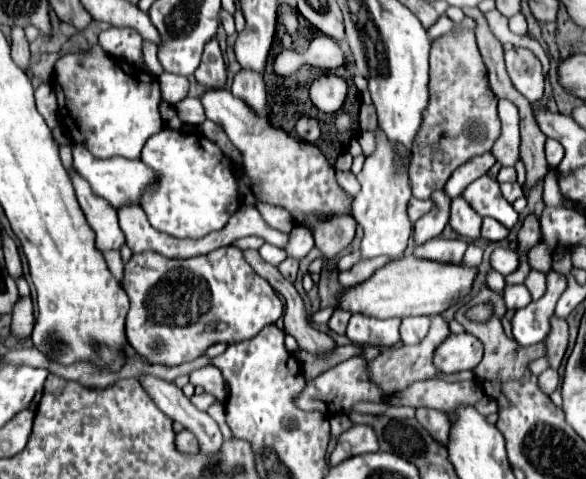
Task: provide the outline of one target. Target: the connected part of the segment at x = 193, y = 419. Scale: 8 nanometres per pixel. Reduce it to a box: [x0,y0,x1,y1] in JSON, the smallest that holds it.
[138,376,224,456]

